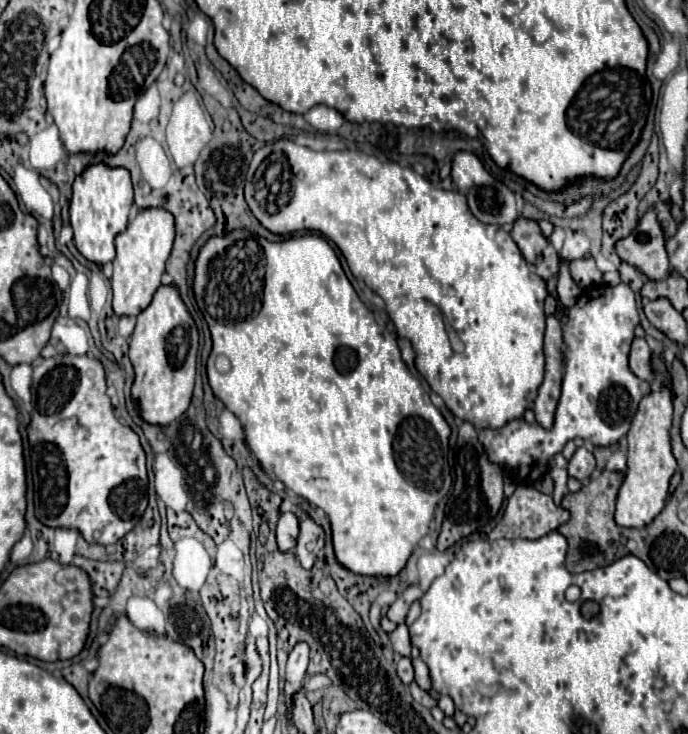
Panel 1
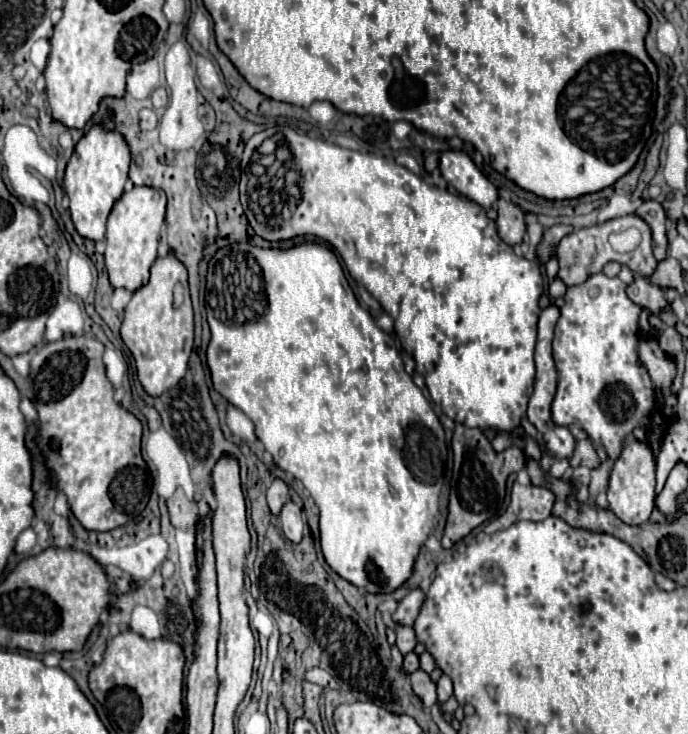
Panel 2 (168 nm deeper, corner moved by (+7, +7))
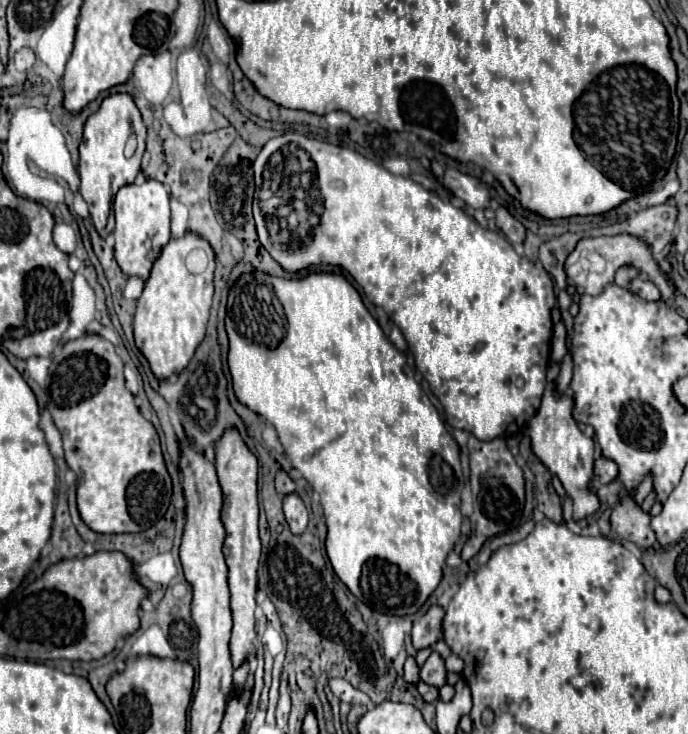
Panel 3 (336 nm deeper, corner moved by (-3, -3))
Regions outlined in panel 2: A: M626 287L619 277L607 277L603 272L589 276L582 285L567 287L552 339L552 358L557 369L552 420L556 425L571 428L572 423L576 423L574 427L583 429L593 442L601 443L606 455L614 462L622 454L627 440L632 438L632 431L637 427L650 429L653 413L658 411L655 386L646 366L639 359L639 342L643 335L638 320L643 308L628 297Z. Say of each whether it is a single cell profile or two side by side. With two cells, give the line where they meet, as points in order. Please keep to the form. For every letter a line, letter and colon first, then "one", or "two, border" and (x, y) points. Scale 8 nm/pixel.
A: one

